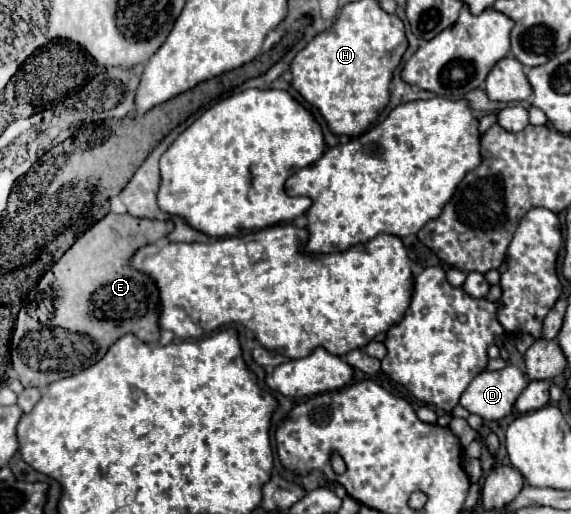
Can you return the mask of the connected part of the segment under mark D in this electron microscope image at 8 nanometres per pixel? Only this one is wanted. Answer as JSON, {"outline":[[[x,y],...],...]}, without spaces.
{"outline":[[[515,365],[501,371],[483,371],[463,393],[461,405],[485,421],[499,421],[513,411],[513,403],[527,383],[527,375]]]}

